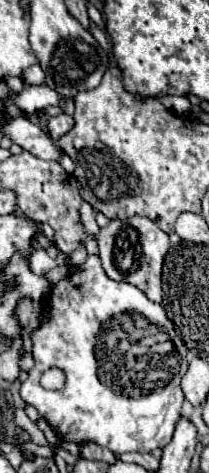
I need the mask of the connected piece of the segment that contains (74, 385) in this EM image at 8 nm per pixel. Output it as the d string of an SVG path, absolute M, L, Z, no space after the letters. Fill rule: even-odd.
M88 256L82 268L52 286L52 292L44 298L50 314L46 314L42 326L32 334L34 366L20 386L24 402L32 404L66 442L96 442L110 448L114 454L152 452L154 448L164 448L172 440L184 402L178 368L168 362L158 362L154 370L132 372L130 396L128 374L122 382L122 370L120 386L116 390L100 382L98 360L94 354L102 326L120 314L140 314L152 328L156 328L156 332L146 330L146 342L180 342L180 336L164 308L150 302L136 286L108 278L98 256ZM52 366L62 368L66 374L66 386L62 390L46 390L40 385L40 374Z

